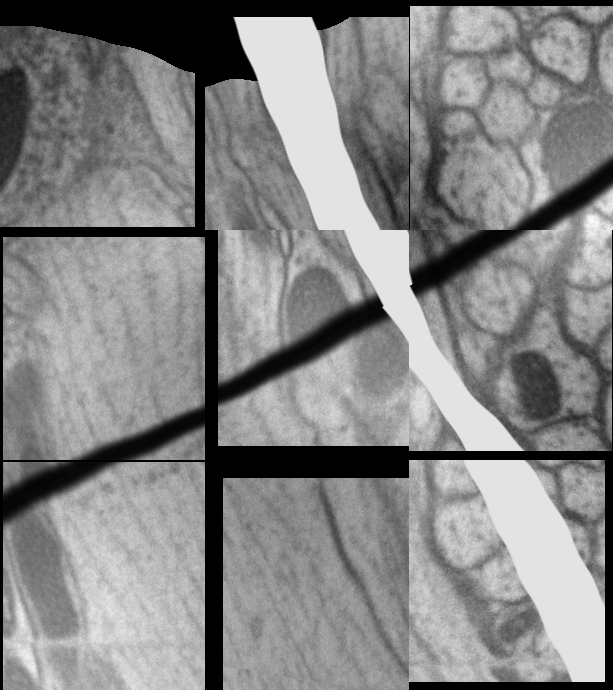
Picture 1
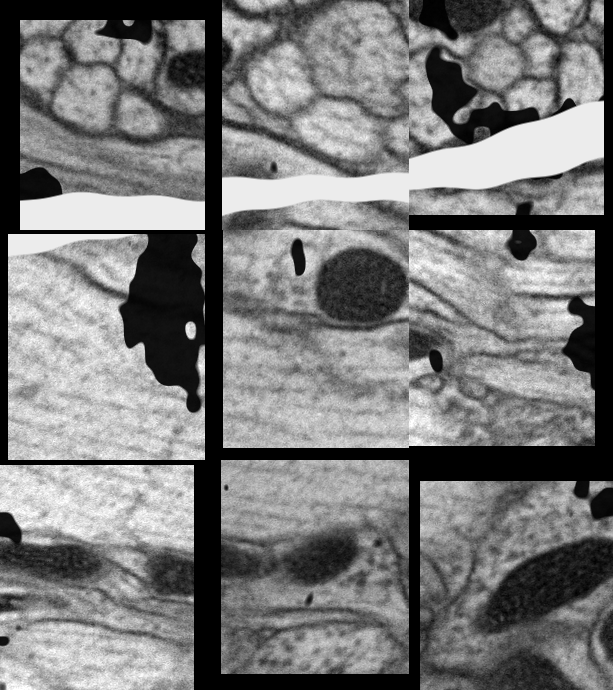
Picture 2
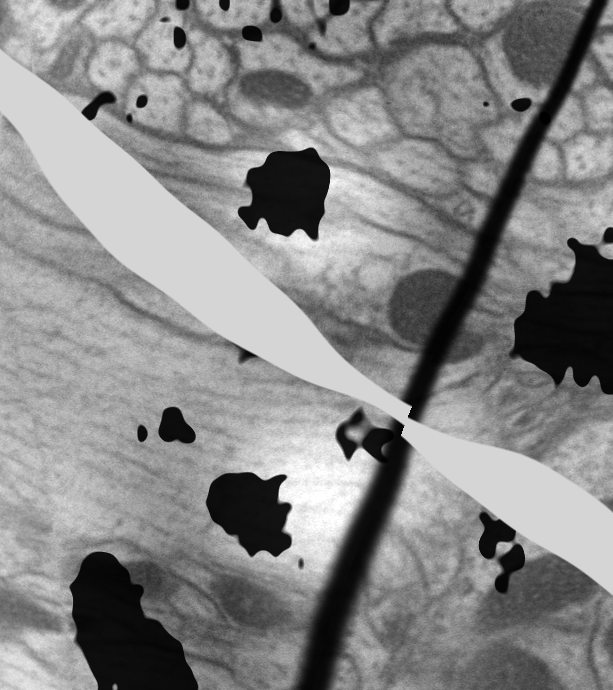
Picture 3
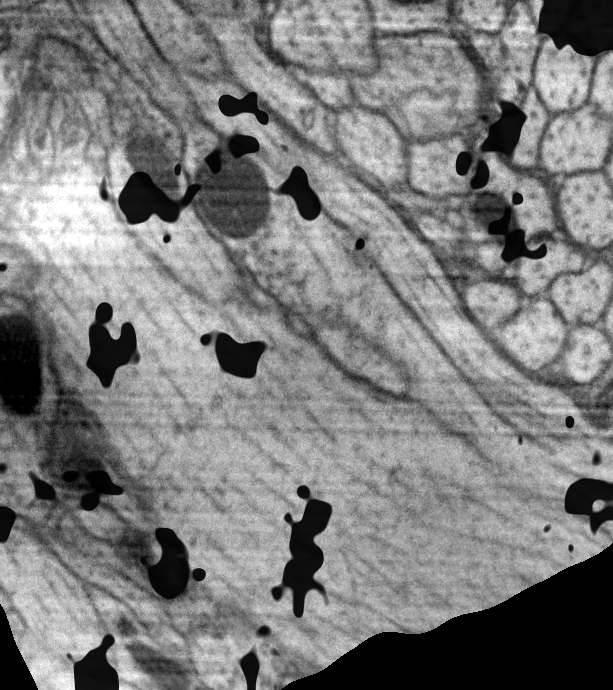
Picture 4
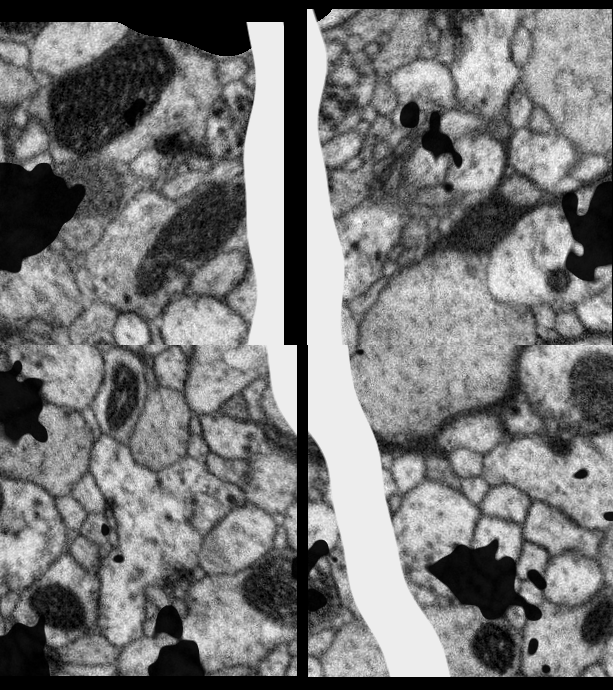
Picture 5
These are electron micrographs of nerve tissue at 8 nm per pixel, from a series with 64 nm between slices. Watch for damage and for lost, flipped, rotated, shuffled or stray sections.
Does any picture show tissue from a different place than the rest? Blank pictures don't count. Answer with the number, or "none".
5

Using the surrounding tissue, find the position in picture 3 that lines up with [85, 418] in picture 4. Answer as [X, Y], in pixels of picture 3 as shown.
[285, 576]

